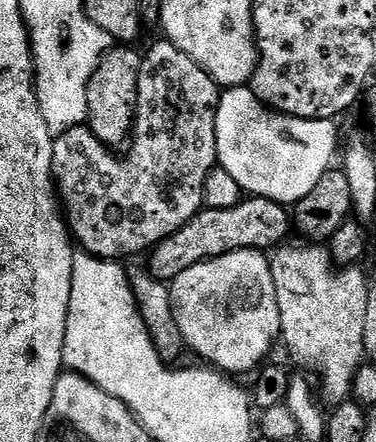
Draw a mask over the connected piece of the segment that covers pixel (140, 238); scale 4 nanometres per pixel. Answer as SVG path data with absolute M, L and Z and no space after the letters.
M160 40L157 46L152 46L143 55L140 63L140 75L138 76L138 108L136 109L136 124L132 127L130 145L127 147L128 155L119 158L119 153L113 152L109 147L100 143L98 136L94 136L87 125L70 128L65 134L55 135L52 143L52 176L54 185L58 191L59 201L62 203L63 213L66 215L69 231L78 243L79 249L86 254L92 254L96 258L125 260L132 258L135 254L143 255L151 251L162 240L166 240L171 234L177 234L190 220L194 220L200 210L205 209L204 189L210 172L217 169L218 144L216 143L216 113L220 103L221 87L217 86L215 80L209 76L186 52L182 52L173 42Z

